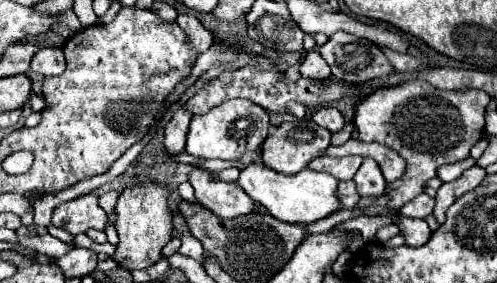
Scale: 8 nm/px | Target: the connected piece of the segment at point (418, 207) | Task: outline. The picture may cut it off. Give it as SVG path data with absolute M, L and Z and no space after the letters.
M422 193L401 207L399 212L406 217L425 219L432 213L432 207L434 207L434 199Z

